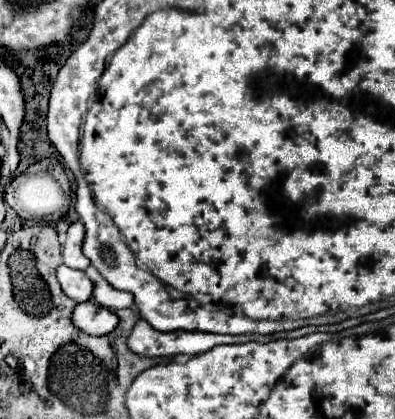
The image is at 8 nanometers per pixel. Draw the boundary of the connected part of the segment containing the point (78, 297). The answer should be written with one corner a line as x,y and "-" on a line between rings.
60,265
56,269
56,277
62,285
62,291
74,299
76,303
82,303
82,301
88,301
92,297
92,283
90,279
86,277
84,271
78,271
78,269
70,269
66,265

